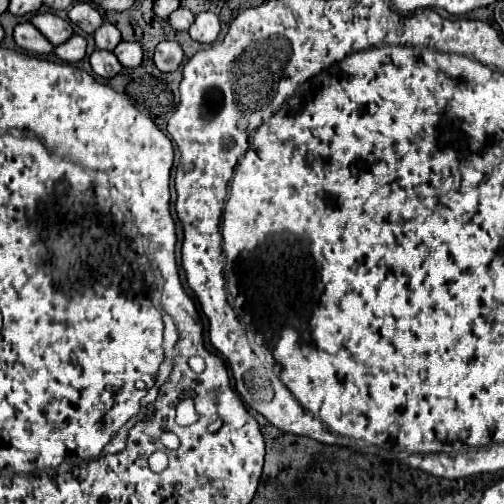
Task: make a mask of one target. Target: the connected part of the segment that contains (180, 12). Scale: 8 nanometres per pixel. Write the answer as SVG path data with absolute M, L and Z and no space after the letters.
M178 8L178 10L174 10L174 12L170 14L168 22L170 22L170 26L172 26L174 30L188 30L190 24L194 22L194 14L192 14L190 10L186 10L186 8Z

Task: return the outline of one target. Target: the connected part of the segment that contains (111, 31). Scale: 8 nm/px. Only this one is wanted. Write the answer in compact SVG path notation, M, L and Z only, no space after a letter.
M104 22L104 24L94 32L94 40L96 40L96 48L112 52L122 38L120 38L120 30L118 30L114 24Z

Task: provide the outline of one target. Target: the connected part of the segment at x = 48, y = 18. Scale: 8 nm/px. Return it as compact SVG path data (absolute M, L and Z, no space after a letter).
M44 12L44 14L36 14L32 18L32 24L54 44L54 46L60 46L64 44L66 40L70 40L74 36L74 30L72 30L72 24L62 20L60 16L52 14L52 12Z

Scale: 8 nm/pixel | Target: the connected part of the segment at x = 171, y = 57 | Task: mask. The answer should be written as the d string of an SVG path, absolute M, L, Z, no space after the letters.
M170 40L170 42L160 42L156 46L156 54L154 54L154 64L158 66L158 70L162 72L174 72L184 60L184 52L180 48L178 42Z

